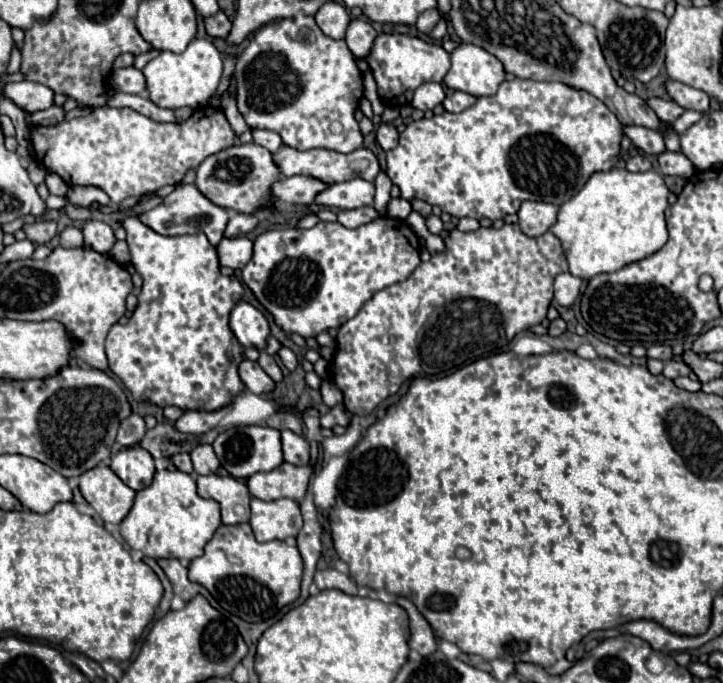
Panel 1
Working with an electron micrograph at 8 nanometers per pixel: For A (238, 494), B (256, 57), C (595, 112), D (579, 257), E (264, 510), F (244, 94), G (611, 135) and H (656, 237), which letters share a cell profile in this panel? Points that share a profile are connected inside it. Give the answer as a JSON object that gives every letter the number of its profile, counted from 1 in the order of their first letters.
{"A":1,"B":2,"C":3,"D":4,"E":5,"F":2,"G":3,"H":4}

